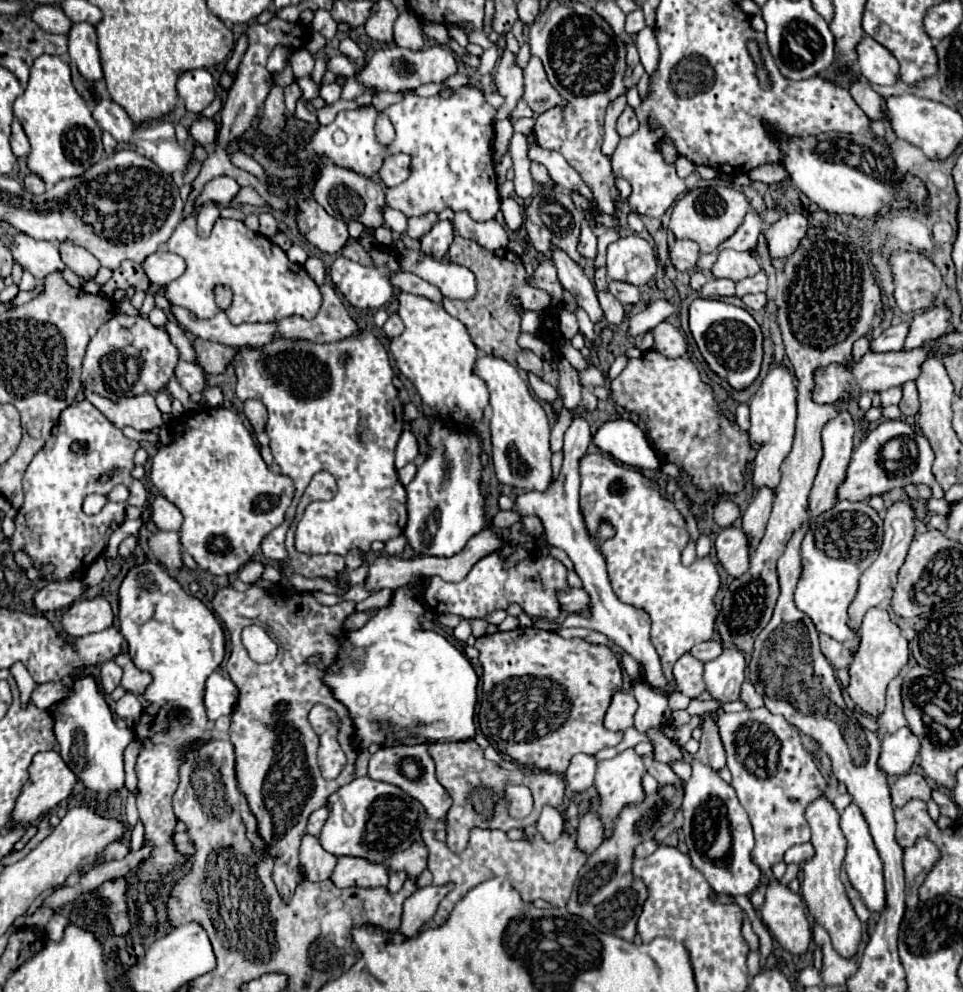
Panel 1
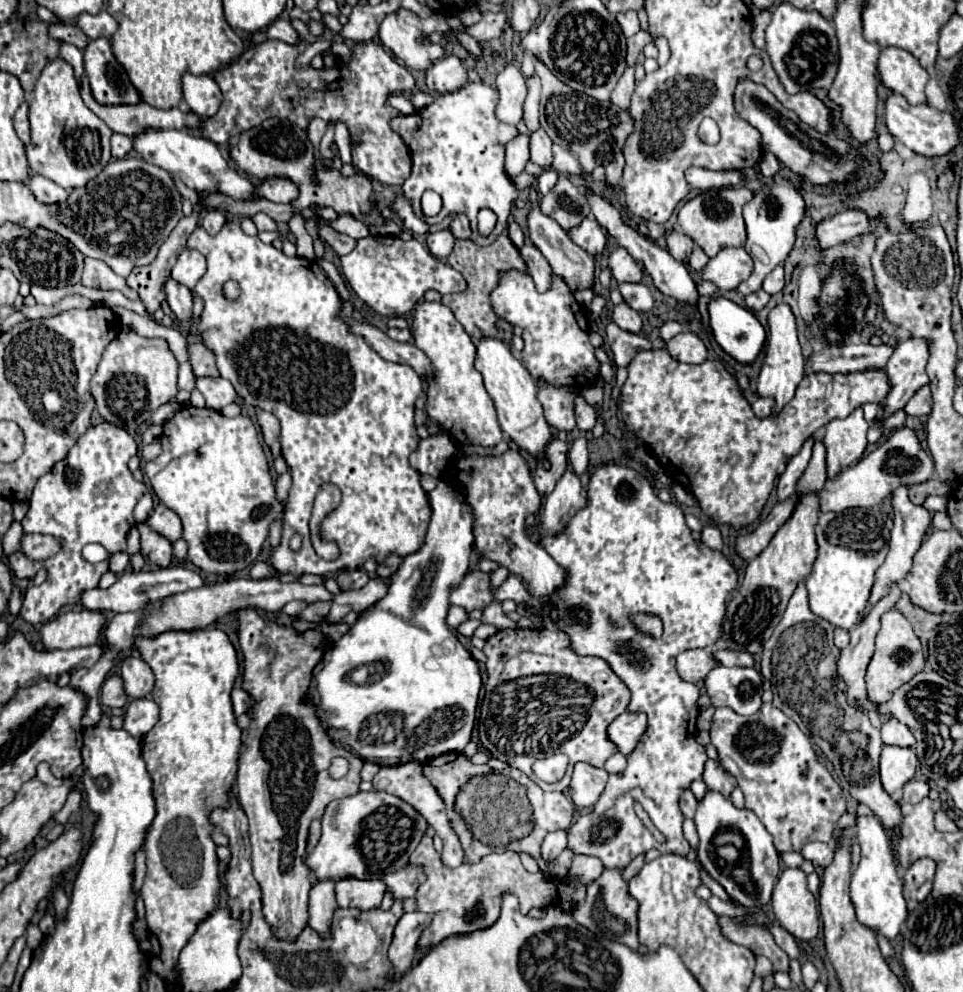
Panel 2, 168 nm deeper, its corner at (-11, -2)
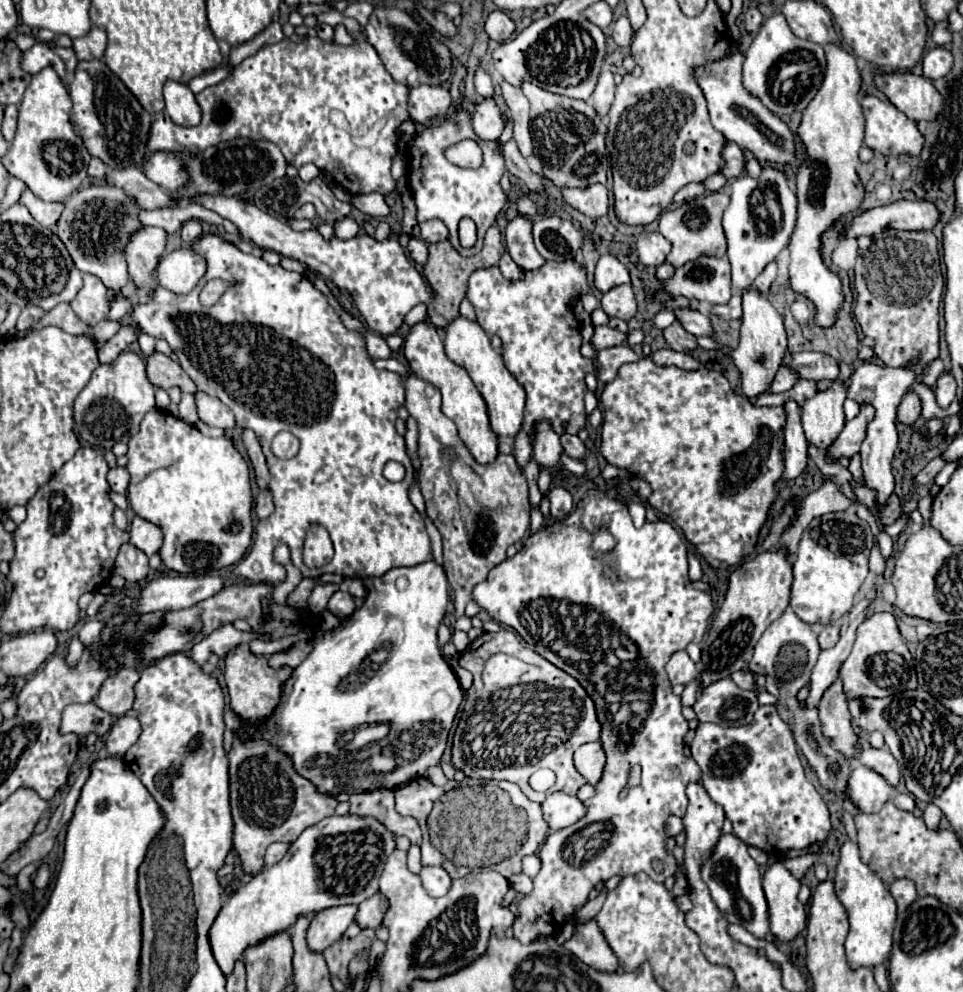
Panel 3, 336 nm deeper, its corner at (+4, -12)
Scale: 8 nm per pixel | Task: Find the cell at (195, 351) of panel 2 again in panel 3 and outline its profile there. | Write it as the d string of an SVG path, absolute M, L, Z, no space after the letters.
M154 353L154 355L146 357L146 375L148 375L148 381L160 389L180 387L182 391L188 391L188 393L198 391L196 385L192 383L192 379L188 379L188 375L184 375L184 369L162 353Z

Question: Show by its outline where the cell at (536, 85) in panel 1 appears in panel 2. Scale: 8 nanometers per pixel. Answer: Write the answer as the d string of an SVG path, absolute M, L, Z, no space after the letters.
M535 61L535 71L541 79L539 121L545 133L551 137L551 141L577 155L583 171L591 171L597 165L607 165L611 157L623 149L625 139L633 133L633 117L613 103L603 103L603 111L601 111L601 105L595 99L589 99L587 95L563 85L543 65L543 61Z

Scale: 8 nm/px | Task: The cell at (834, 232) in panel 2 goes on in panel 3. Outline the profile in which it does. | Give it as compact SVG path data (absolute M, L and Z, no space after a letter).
M894 201L892 205L874 207L856 215L846 237L878 235L888 227L904 231L924 231L932 229L938 219L940 211L930 201Z

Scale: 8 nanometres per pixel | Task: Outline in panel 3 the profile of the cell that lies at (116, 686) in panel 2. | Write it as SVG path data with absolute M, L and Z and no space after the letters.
M92 701L84 705L68 705L62 713L60 733L74 733L78 737L86 737L96 733L98 737L108 735L112 727L112 717L106 711L100 711Z

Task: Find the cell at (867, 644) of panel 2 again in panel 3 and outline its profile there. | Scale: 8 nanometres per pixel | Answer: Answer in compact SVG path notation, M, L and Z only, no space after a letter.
M836 679L836 683L822 695L818 705L818 717L822 723L822 733L828 739L830 747L842 753L846 759L858 761L862 745L850 725L852 717L848 715L848 703L840 687L840 679Z

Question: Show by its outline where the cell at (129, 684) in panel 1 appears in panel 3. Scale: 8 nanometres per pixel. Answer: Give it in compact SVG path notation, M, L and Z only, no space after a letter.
M134 667L118 671L116 675L112 675L112 679L106 679L102 683L102 689L94 699L96 707L100 707L110 715L122 717L126 711L132 709L134 685L138 683L138 679L140 679L140 671Z

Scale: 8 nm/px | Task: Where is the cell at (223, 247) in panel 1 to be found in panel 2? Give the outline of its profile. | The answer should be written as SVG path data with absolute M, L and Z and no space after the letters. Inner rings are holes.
M229 219L215 237L207 235L203 227L197 227L191 233L187 245L191 249L199 249L199 253L203 253L207 259L207 273L199 279L193 291L201 295L204 301L199 335L203 343L217 355L221 377L233 383L235 391L247 405L275 413L275 417L281 421L281 449L293 477L293 485L289 489L285 507L281 543L271 553L273 567L279 573L311 573L323 577L341 569L357 569L369 557L375 557L379 563L383 563L389 553L397 553L401 557L415 553L419 545L423 545L431 517L427 493L419 485L419 473L407 461L409 453L419 443L413 423L415 399L423 393L423 381L419 375L409 365L381 359L363 341L363 337L351 335L345 323L337 321L341 303L339 293L325 277L317 261L287 257L273 245L263 243L257 235L245 235L239 221L235 219ZM227 279L235 279L241 285L241 297L237 301L229 301L221 293L221 285ZM251 337L255 339L253 351L237 351L247 347ZM323 483L335 483L343 493L339 507L321 521L319 529L323 539L339 547L341 553L335 561L317 557L309 541L311 507L315 493ZM341 505L343 513L347 513L347 525L341 525ZM295 533L303 537L299 551L289 547L289 541Z

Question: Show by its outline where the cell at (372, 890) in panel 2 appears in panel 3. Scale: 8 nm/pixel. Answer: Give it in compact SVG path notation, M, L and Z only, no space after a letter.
M344 905L344 907L330 907L328 911L320 911L320 915L314 915L310 919L310 927L306 933L306 945L314 953L322 953L330 945L334 945L348 925L354 921L356 905Z

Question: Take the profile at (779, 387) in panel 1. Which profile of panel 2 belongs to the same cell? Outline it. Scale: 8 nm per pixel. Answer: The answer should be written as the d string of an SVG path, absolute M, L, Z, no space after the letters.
M777 305L775 309L771 309L769 313L769 335L767 335L767 355L765 355L765 363L761 369L761 375L757 379L757 393L759 397L771 397L775 399L773 405L773 415L779 415L779 411L783 409L783 405L787 405L793 395L797 385L803 379L805 371L805 359L801 355L801 347L797 341L797 325L795 325L795 317L789 309L789 305Z

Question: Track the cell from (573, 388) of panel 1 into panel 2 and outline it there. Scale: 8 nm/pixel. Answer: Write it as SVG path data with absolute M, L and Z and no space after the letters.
M581 395L575 399L575 417L577 417L577 427L581 431L591 431L597 419L595 409Z

